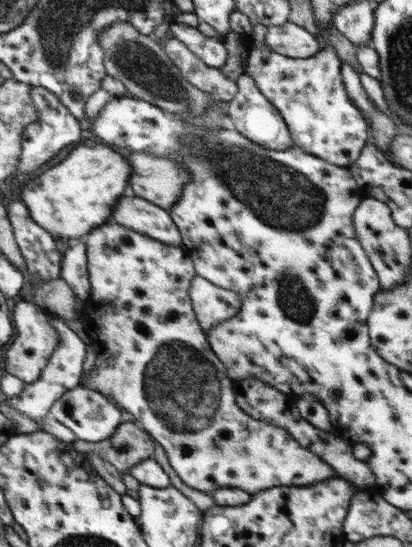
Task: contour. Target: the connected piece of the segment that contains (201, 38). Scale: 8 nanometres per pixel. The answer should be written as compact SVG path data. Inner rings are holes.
M181 22L170 25L170 31L209 67L220 68L224 65L227 50L224 48L223 39L204 36L197 28Z

